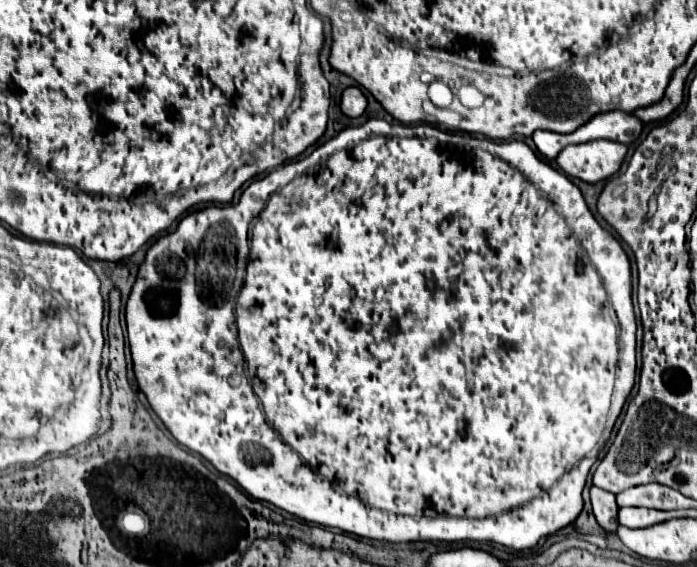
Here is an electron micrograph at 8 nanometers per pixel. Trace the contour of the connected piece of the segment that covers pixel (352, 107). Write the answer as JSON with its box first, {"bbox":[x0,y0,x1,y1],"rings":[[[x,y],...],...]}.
{"bbox":[341,87,367,117],"rings":[[[347,87],[341,95],[341,113],[347,117],[359,117],[367,107],[365,95],[357,87]]]}

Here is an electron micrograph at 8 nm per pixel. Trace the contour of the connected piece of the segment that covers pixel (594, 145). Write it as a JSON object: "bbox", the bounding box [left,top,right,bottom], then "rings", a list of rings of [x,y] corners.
{"bbox":[555,139,627,183],"rings":[[[595,139],[581,145],[567,145],[555,159],[569,177],[585,183],[599,183],[615,175],[625,159],[627,145],[609,139]]]}

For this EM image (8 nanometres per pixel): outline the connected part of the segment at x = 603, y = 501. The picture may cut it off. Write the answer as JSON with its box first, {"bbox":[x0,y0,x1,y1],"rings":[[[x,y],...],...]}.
{"bbox":[591,487,619,533],"rings":[[[591,487],[591,505],[593,505],[593,513],[597,523],[613,533],[619,523],[617,523],[617,503],[615,503],[615,495],[609,491],[601,491],[599,487]]]}

